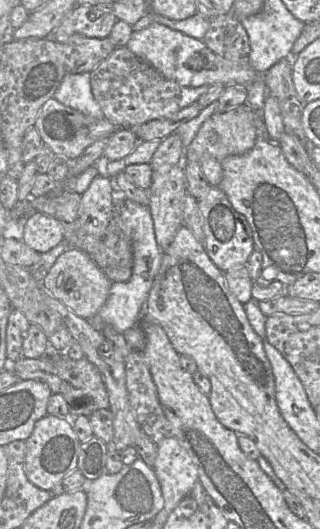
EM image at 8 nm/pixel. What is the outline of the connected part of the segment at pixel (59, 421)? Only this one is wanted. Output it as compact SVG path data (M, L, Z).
M46 414L39 419L28 437L25 448L25 473L35 486L50 491L60 481L77 469L80 441L73 428L70 414L54 416Z

